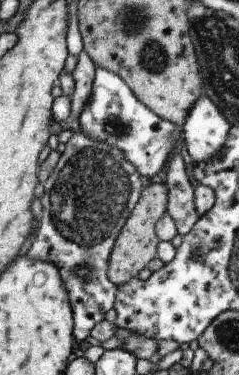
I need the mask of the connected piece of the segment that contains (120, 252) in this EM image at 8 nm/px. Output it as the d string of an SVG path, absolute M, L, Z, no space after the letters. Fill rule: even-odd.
M148 183L141 191L140 199L120 230L109 257L107 276L117 286L136 278L138 272L144 269L151 259L157 257L157 247L160 241L155 227L160 218L167 213L167 195L168 188L164 183Z

